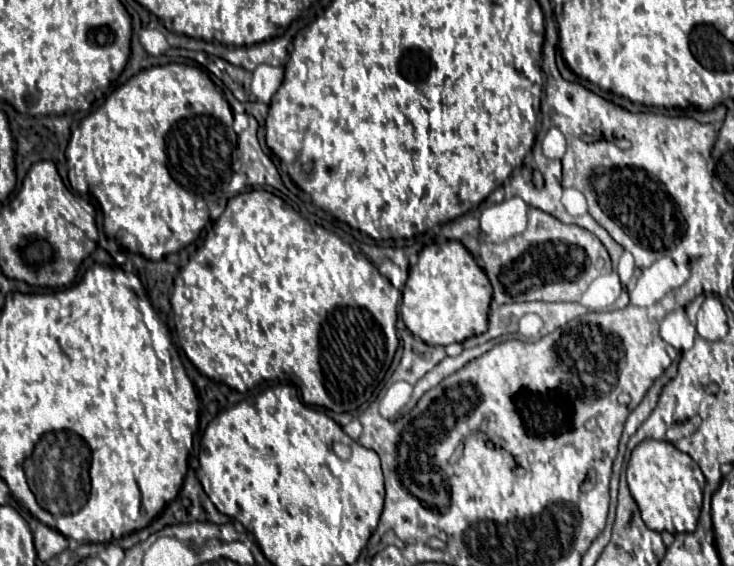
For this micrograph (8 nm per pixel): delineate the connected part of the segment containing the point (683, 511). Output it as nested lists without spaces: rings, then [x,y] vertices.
[[[643,440],[631,452],[627,484],[641,510],[643,522],[655,532],[667,530],[671,534],[679,534],[695,530],[703,502],[702,487],[698,482],[705,482],[705,478],[697,463],[671,442]]]

